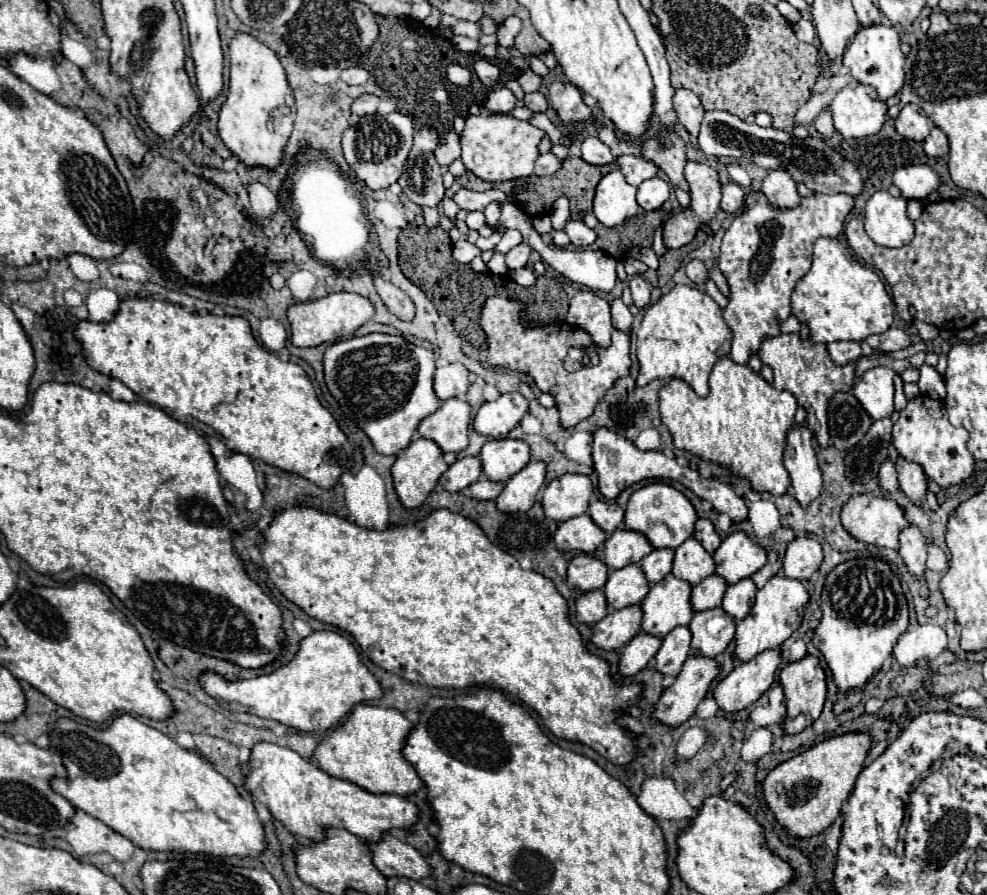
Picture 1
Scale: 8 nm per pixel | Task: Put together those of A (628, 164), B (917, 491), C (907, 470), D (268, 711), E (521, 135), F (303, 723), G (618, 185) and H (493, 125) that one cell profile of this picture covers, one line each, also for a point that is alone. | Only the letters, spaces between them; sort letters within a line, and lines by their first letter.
A
B C
D F
E H
G

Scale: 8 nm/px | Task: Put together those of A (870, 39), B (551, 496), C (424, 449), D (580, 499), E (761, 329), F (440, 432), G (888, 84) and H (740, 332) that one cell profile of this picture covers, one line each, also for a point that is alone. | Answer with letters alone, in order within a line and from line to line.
A G
B D
C
E H
F

